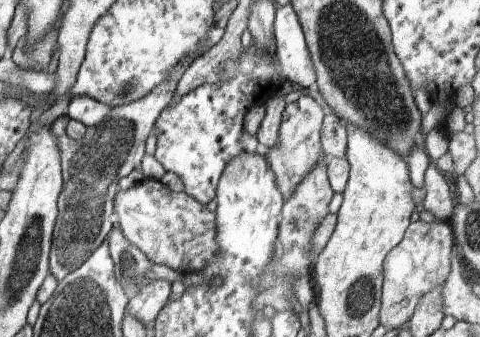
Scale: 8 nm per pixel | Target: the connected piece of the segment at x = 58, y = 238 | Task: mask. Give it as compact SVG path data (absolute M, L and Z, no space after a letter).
M189 59L189 61L183 61L181 65L177 65L175 73L170 77L170 80L159 83L143 99L112 107L108 121L101 123L101 125L87 127L85 135L81 139L73 139L67 136L65 127L67 127L67 123L70 120L67 114L59 116L50 125L51 133L57 139L64 181L57 201L58 218L55 222L50 249L50 273L58 280L75 271L109 235L111 228L113 228L112 222L114 218L111 217L114 217L115 195L120 190L119 180L127 177L133 170L140 169L141 161L145 155L145 143L151 133L151 129L153 129L161 111L172 101L178 81L193 61L194 59Z

